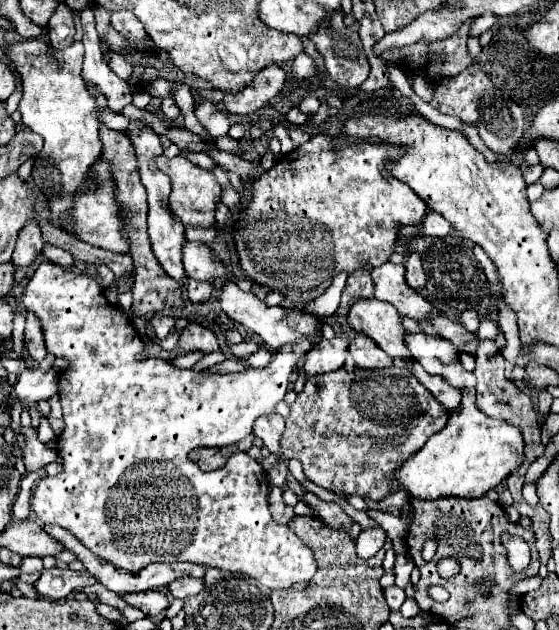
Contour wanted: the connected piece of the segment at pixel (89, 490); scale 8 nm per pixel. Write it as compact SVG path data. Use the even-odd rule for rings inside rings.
M42 262L38 266L38 270L34 272L34 276L30 278L30 282L24 286L22 296L20 296L20 306L26 312L32 312L38 316L42 330L44 330L44 342L46 342L46 350L50 354L54 354L56 358L62 358L68 362L68 366L60 372L58 378L58 396L62 402L62 412L64 412L64 422L66 428L64 432L58 436L56 446L58 446L58 456L62 458L62 466L64 470L58 476L52 478L44 478L38 482L38 486L32 492L32 510L34 514L44 522L52 522L58 524L66 530L70 530L92 554L96 554L98 558L124 568L124 570L140 570L148 564L154 562L196 562L196 564L208 564L212 568L220 568L220 570L228 570L228 572L240 572L246 574L250 578L256 578L262 586L274 590L274 588L290 588L294 582L306 582L314 576L316 572L316 560L312 556L312 550L308 546L302 544L302 540L288 528L282 526L278 522L272 520L270 510L268 510L268 476L264 472L264 468L260 466L260 462L256 462L254 458L250 458L246 452L236 452L228 458L226 466L214 470L214 472L202 472L200 466L196 462L192 462L188 458L190 450L198 448L198 446L228 446L228 444L236 444L238 440L246 438L252 432L252 426L256 422L256 418L260 416L272 416L276 414L276 404L280 400L284 400L284 394L288 390L288 378L292 374L292 368L296 366L298 358L308 352L312 348L312 342L302 338L296 344L288 344L282 346L278 350L278 356L262 370L254 370L248 368L244 372L230 372L230 374L218 374L218 372L208 372L208 370L182 370L176 368L172 360L164 360L164 358L144 358L144 360L136 360L136 354L144 352L144 342L138 334L138 330L134 328L134 324L130 322L130 318L124 314L122 308L112 306L106 298L104 298L104 290L102 286L92 278L92 276L84 276L84 274L74 274L70 270L64 270L62 266L56 266L52 262Z

